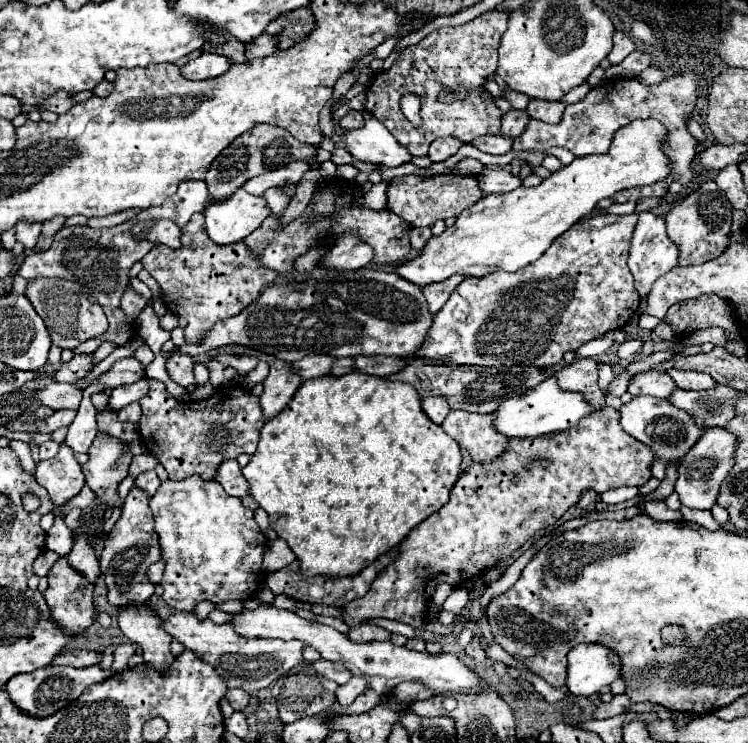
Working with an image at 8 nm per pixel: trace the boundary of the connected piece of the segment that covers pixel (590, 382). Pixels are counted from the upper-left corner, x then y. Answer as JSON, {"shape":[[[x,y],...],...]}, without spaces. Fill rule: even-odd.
{"shape":[[[594,358],[574,360],[572,364],[564,366],[556,372],[558,384],[564,390],[578,390],[584,392],[592,406],[604,406],[604,392],[598,388],[598,362]]]}

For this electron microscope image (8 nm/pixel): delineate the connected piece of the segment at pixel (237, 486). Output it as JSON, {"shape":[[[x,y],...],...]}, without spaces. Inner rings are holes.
{"shape":[[[224,460],[216,472],[216,482],[220,482],[226,490],[226,494],[236,496],[236,498],[244,498],[250,494],[248,490],[248,482],[240,472],[240,466],[236,460]]]}

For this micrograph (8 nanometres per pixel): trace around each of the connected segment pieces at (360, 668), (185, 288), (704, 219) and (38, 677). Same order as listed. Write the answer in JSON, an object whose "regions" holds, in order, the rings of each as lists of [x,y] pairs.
{"regions":[[[[274,606],[244,610],[232,618],[236,632],[246,638],[282,638],[282,640],[300,640],[320,652],[320,656],[328,662],[340,662],[346,666],[348,672],[366,680],[366,686],[378,694],[388,694],[396,684],[410,680],[420,682],[430,688],[434,694],[446,692],[460,692],[460,690],[482,690],[480,676],[474,668],[464,664],[460,658],[452,654],[430,654],[430,652],[414,652],[406,646],[396,646],[392,642],[352,642],[348,634],[342,634],[330,626],[310,622],[300,618],[294,612],[280,610]]],[[[194,214],[194,218],[182,228],[182,246],[172,250],[168,246],[154,246],[142,258],[144,270],[160,284],[162,298],[166,308],[186,318],[188,326],[184,328],[184,338],[188,344],[204,340],[204,334],[212,330],[214,322],[240,314],[246,306],[256,302],[264,288],[272,286],[276,272],[260,266],[246,244],[220,246],[214,244],[204,230],[204,214]]],[[[704,182],[696,192],[678,202],[666,216],[668,238],[680,246],[680,266],[690,266],[718,258],[728,248],[732,224],[732,204],[716,182]]],[[[48,666],[48,668],[40,668],[40,670],[32,672],[32,674],[16,674],[16,678],[8,680],[6,690],[8,690],[12,702],[18,708],[22,708],[24,712],[28,712],[32,716],[50,716],[50,714],[58,712],[60,708],[64,708],[66,704],[70,704],[72,700],[76,700],[88,686],[106,680],[108,676],[112,676],[112,672],[102,670],[100,666],[88,666],[88,668]]]]}

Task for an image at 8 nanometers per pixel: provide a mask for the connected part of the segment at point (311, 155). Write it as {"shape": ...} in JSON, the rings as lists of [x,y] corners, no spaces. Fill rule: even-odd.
{"shape":[[[256,124],[252,130],[244,132],[240,138],[236,138],[236,142],[232,142],[232,146],[226,146],[220,154],[220,158],[216,158],[216,162],[212,162],[204,182],[208,184],[208,194],[210,198],[228,198],[230,194],[234,194],[246,180],[264,174],[268,170],[276,170],[282,168],[290,162],[296,160],[306,160],[308,164],[312,164],[312,170],[318,170],[316,166],[316,146],[308,146],[302,144],[300,140],[296,140],[290,132],[286,132],[280,126],[268,126],[268,124]]]}

